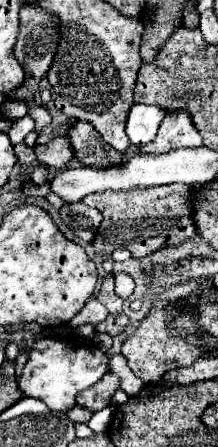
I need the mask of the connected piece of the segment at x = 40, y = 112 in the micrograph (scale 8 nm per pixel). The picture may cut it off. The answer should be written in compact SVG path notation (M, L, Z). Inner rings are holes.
M30 99L30 101L24 101L28 107L30 107L30 117L34 119L34 123L36 123L36 131L42 131L46 125L50 125L50 121L52 121L52 115L50 115L50 111L44 107L44 105L38 105L34 99Z

